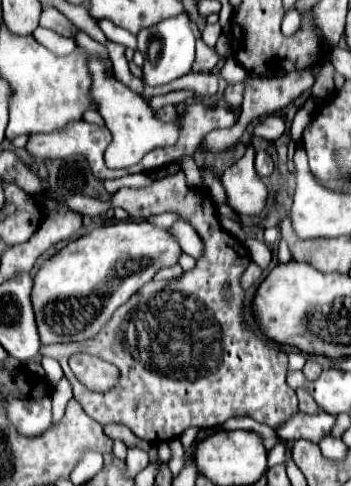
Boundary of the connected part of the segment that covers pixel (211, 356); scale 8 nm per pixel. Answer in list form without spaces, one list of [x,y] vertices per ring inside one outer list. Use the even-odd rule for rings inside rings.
[[[182,172],[164,176],[154,180],[152,186],[146,188],[122,188],[112,196],[112,206],[120,206],[134,220],[144,220],[162,212],[176,212],[186,222],[190,222],[200,238],[204,240],[204,258],[196,262],[192,272],[184,272],[178,280],[170,282],[148,282],[140,292],[136,292],[126,304],[122,304],[112,320],[104,326],[104,330],[86,342],[74,344],[50,344],[42,346],[40,354],[56,358],[64,370],[64,376],[70,380],[74,388],[74,398],[82,404],[82,408],[100,424],[122,422],[128,426],[140,440],[150,444],[170,442],[186,428],[214,428],[222,426],[228,418],[234,416],[250,416],[262,424],[276,428],[284,420],[288,420],[294,412],[298,412],[296,392],[286,384],[288,356],[278,346],[262,340],[256,330],[246,324],[244,316],[244,290],[240,286],[240,278],[250,266],[252,258],[248,248],[236,240],[234,236],[222,230],[220,220],[216,216],[216,206],[210,196],[202,190],[194,190],[186,186],[186,178]],[[74,352],[88,352],[106,362],[112,362],[120,370],[118,384],[110,392],[92,392],[88,390],[70,370],[68,360]]]

